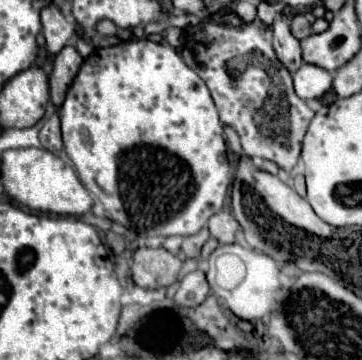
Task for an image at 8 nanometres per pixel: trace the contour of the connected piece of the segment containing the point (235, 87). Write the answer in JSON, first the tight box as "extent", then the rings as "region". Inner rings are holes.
{"extent":[185,18,315,172],"region":[[[259,18],[239,28],[203,22],[187,30],[185,38],[197,62],[195,72],[205,80],[221,122],[237,130],[243,152],[273,160],[279,168],[291,172],[297,166],[301,140],[315,112],[295,94],[291,72],[277,60],[271,46],[271,28],[261,24]],[[247,92],[265,92],[265,100],[247,100]]]}

